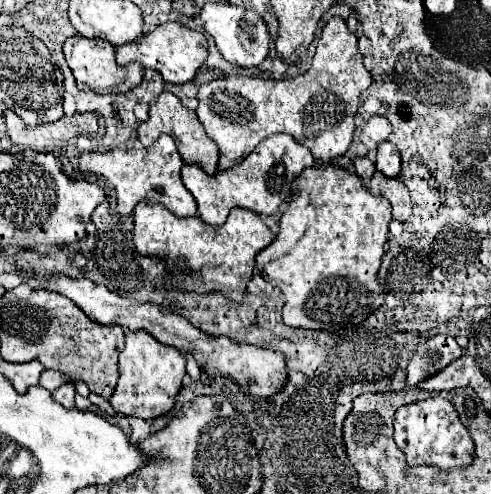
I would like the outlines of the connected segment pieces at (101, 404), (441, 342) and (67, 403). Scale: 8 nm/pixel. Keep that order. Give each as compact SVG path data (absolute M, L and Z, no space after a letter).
M90 393L90 397L88 397L88 399L98 407L98 411L100 411L102 415L106 415L106 417L114 417L114 415L116 415L116 411L112 409L112 405L110 405L108 401L104 401L104 397L98 397L98 395Z
M434 335L426 339L416 353L412 355L408 363L408 375L406 375L406 387L416 387L420 381L436 375L446 365L450 365L454 359L464 355L464 351L458 347L454 337L450 335Z
M64 385L64 387L58 387L56 391L52 391L52 397L58 401L58 403L62 403L62 407L66 407L66 409L72 409L74 407L74 387L70 387L70 385Z

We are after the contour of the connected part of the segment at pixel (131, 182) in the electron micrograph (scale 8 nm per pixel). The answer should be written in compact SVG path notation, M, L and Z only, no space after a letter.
M160 135L160 139L154 145L144 149L112 149L104 153L90 151L80 157L82 173L96 173L114 185L118 199L116 211L120 215L130 215L138 201L152 199L156 203L162 203L176 217L196 217L198 215L196 201L190 195L190 191L186 191L180 179L182 165L184 161L170 135Z

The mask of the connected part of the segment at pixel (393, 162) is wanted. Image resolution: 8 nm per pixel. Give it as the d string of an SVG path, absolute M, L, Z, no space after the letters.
M384 141L378 145L378 155L376 155L376 169L384 173L386 177L398 177L400 173L400 155L396 151L396 145L390 141Z

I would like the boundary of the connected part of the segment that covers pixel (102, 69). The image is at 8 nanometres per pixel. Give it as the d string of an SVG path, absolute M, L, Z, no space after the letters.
M70 37L64 43L64 57L68 67L76 77L76 85L80 91L94 91L94 93L126 93L132 87L138 86L143 79L143 66L130 63L122 67L114 63L114 47L104 43L102 39L86 39L86 37Z

